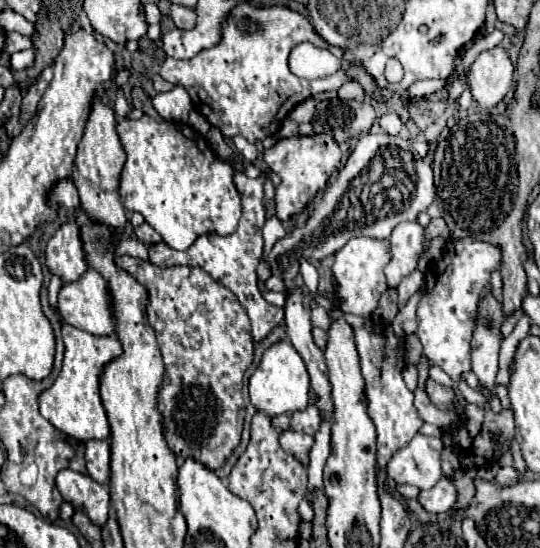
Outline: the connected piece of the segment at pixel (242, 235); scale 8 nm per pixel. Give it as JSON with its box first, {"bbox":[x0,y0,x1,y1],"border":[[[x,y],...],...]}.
{"bbox":[150,170,284,340],"border":[[[264,170],[262,176],[258,178],[248,178],[242,172],[234,174],[234,186],[240,194],[242,200],[242,218],[238,222],[238,228],[234,230],[234,234],[230,236],[220,236],[220,234],[206,234],[206,236],[198,236],[194,246],[190,246],[184,252],[178,252],[174,248],[170,248],[166,242],[158,242],[154,246],[150,246],[150,262],[160,266],[160,268],[168,268],[168,266],[200,266],[204,272],[208,272],[216,282],[224,284],[228,290],[232,290],[238,298],[238,302],[242,304],[242,308],[248,312],[248,318],[252,322],[252,336],[254,340],[262,340],[270,334],[272,328],[276,328],[282,320],[284,320],[284,310],[278,306],[268,304],[256,284],[256,266],[258,260],[262,256],[262,226],[266,222],[264,216],[264,180],[270,174],[270,170]]]}

